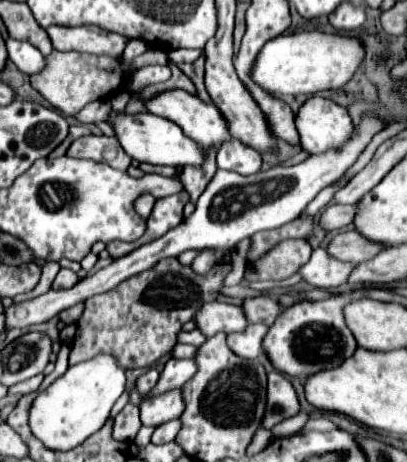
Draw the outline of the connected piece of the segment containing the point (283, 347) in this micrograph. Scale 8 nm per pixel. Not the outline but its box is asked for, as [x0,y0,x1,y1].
[263,288,391,380]

